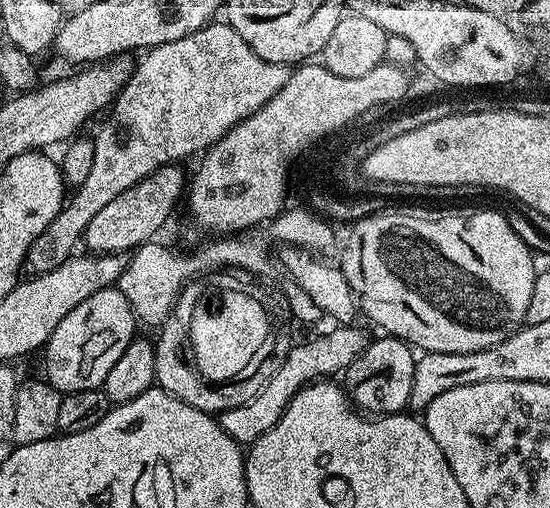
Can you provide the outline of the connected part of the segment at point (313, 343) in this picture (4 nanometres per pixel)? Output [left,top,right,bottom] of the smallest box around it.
[220,324,370,448]

